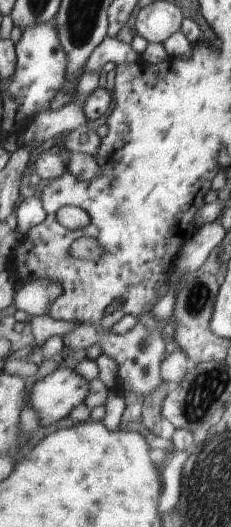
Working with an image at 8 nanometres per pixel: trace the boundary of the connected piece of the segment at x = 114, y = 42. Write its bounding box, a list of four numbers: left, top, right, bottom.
[86,37,140,72]

